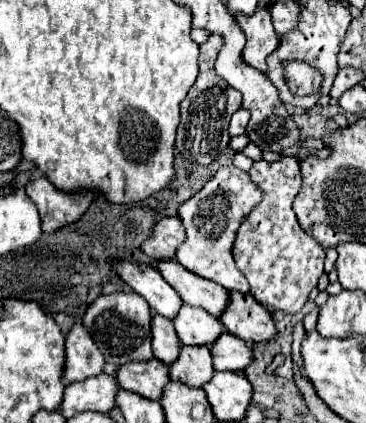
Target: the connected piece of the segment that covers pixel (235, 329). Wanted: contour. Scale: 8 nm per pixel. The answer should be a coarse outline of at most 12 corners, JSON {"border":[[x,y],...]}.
{"border":[[232,290],[220,316],[244,342],[274,340],[274,320],[250,294]]}

